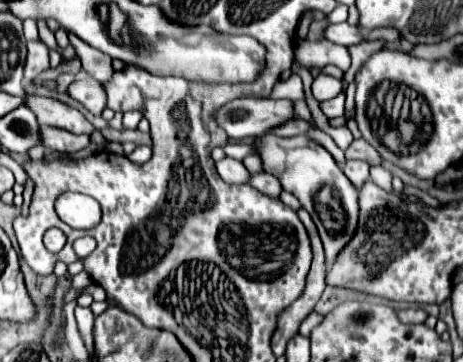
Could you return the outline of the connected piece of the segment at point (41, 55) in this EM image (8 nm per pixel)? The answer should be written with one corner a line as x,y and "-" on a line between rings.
38,38
38,40
30,40
28,42
28,58
26,58
26,66
24,66
24,76
28,80
36,78
40,72
44,72
46,68
50,68
48,64
48,46

